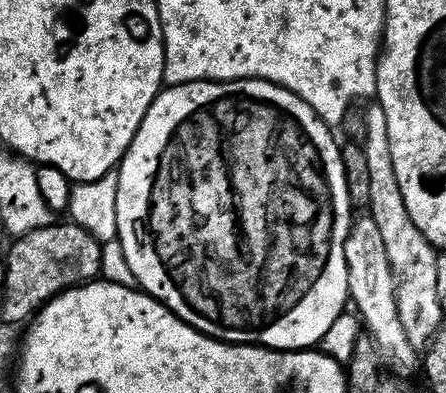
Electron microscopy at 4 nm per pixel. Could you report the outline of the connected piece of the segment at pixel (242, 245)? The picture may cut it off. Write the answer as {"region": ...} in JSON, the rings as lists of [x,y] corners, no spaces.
{"region":[[[195,80],[164,87],[149,106],[139,131],[143,134],[160,132],[168,136],[168,140],[156,172],[151,160],[124,158],[117,165],[117,245],[123,251],[123,260],[132,278],[136,280],[134,283],[185,323],[206,336],[214,336],[216,340],[280,350],[307,350],[318,345],[315,343],[334,326],[343,307],[349,304],[345,238],[351,228],[353,205],[349,190],[345,190],[345,170],[339,153],[341,144],[336,133],[304,100],[297,98],[297,94],[267,80],[199,80],[199,92],[195,92]]]}

